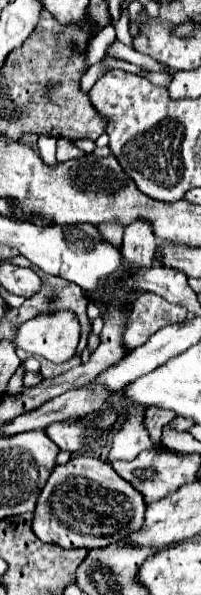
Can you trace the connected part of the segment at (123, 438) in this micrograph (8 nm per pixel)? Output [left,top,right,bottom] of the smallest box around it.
[109,408,153,462]

